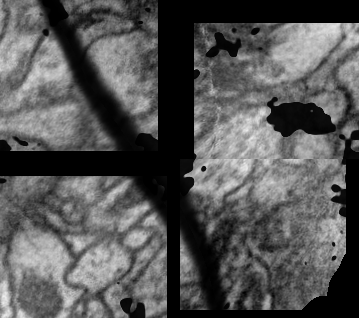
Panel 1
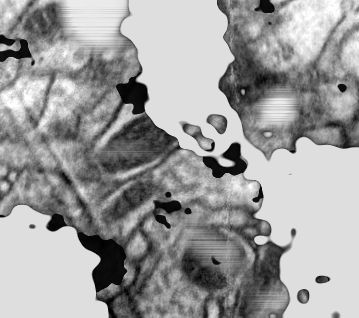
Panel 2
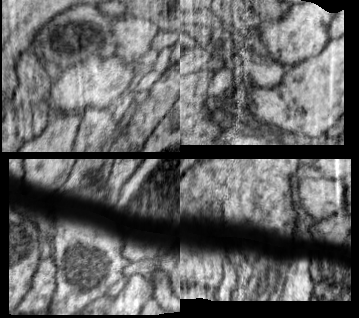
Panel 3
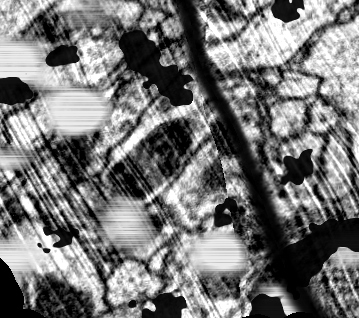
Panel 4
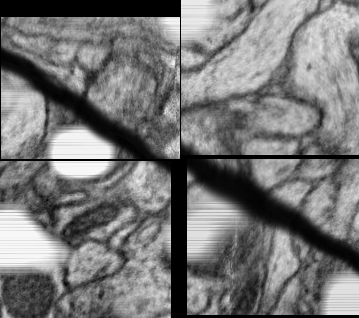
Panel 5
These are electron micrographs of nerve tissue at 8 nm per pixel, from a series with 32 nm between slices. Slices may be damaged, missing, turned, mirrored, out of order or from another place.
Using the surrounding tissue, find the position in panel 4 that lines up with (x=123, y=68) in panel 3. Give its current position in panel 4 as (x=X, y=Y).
(x=113, y=49)

